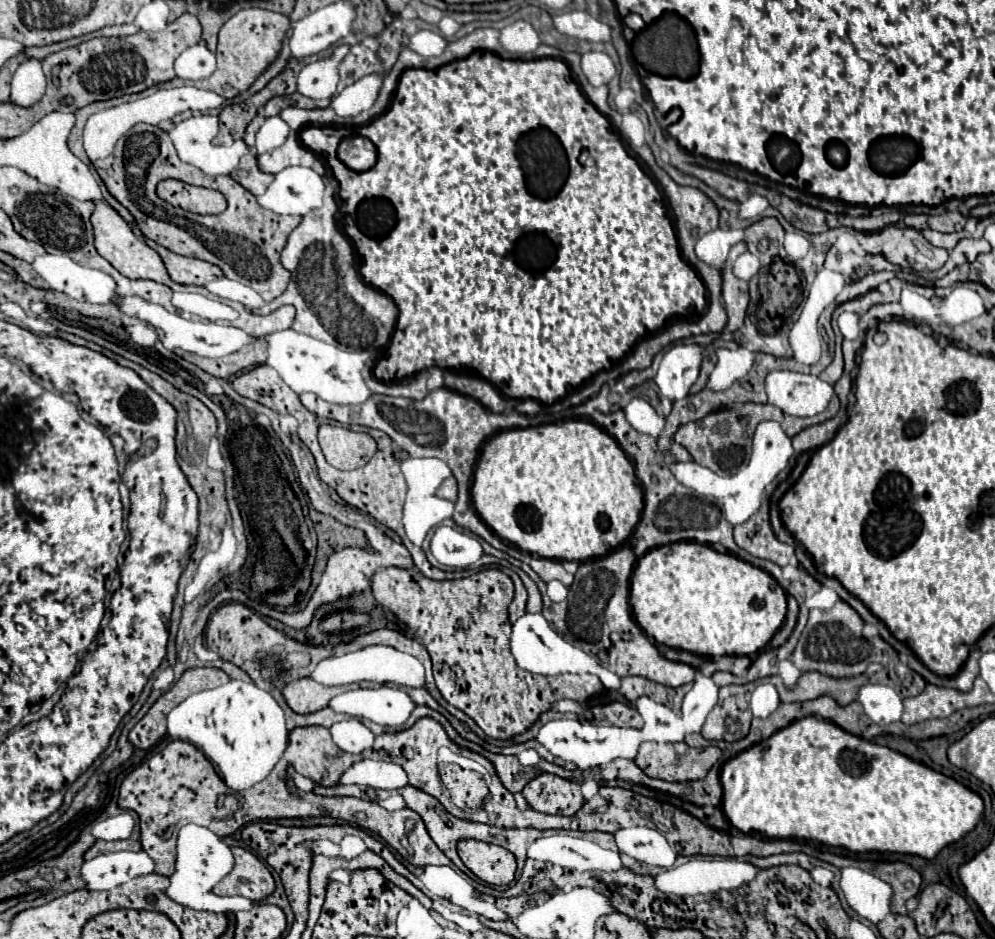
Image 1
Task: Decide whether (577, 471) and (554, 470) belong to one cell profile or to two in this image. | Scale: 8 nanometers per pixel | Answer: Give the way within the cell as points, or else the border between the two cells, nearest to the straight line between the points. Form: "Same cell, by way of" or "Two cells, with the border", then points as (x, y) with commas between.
Same cell, by way of (566, 472)

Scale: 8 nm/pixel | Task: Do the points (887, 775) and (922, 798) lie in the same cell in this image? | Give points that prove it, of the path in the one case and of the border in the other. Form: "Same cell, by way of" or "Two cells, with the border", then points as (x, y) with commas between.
Same cell, by way of (903, 781)

